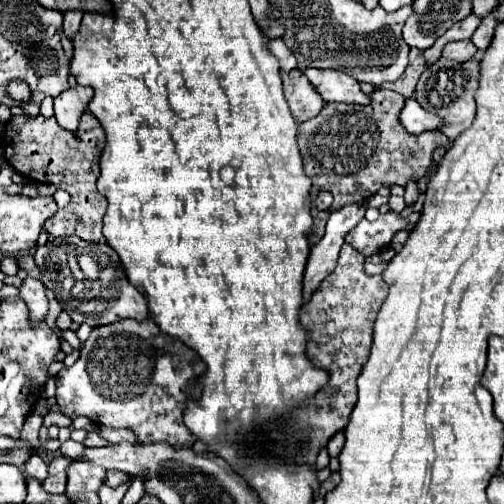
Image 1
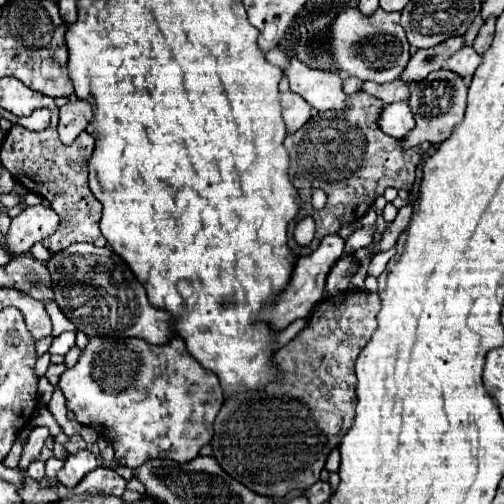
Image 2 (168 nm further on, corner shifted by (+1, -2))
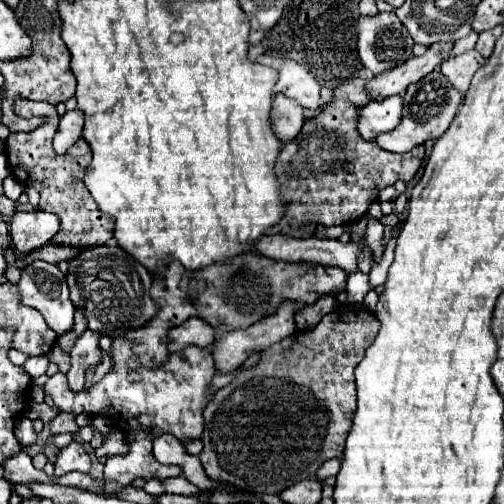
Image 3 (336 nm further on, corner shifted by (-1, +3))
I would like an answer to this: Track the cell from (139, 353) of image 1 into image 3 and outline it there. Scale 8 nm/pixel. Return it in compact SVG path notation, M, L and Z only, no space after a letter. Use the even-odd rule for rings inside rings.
M118 336L112 340L112 368L110 372L90 388L82 388L74 392L68 384L66 374L58 372L44 384L46 394L52 396L54 404L62 412L72 414L90 414L90 416L106 416L110 418L120 430L132 434L134 440L128 444L128 454L110 456L104 464L104 476L112 476L116 484L132 484L136 478L152 480L152 478L168 478L178 476L182 472L180 466L164 466L152 454L152 442L156 436L172 434L184 446L186 440L198 440L204 432L204 408L214 398L212 392L212 378L216 374L214 358L208 348L200 346L186 346L180 352L172 352L168 360L158 368L144 368L140 358L132 350L132 340L126 336ZM130 372L140 376L138 382L130 380Z

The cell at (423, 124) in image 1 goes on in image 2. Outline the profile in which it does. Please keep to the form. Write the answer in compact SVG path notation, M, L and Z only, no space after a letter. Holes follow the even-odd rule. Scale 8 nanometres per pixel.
M398 101L398 103L384 105L382 113L380 113L380 119L378 119L378 127L394 139L406 137L408 131L414 127L414 117L410 113L408 103Z

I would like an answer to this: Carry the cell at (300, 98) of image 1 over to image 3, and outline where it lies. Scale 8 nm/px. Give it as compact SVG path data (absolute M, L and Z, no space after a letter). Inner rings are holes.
M278 94L274 98L274 110L272 110L272 126L278 138L282 142L294 140L302 124L304 124L304 108L296 100Z

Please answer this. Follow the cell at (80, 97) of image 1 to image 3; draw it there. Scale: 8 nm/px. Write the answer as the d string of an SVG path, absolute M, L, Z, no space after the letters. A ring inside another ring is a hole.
M78 108L68 110L60 118L60 126L58 126L58 132L54 136L56 154L64 154L82 136L82 128L84 128L84 112Z

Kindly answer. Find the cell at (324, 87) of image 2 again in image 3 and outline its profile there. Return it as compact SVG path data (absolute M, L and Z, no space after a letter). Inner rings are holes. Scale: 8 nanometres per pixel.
M260 56L258 62L274 66L280 72L280 80L276 82L274 92L284 92L286 96L292 96L304 108L320 110L320 82L298 62L294 60L278 60L272 56Z

